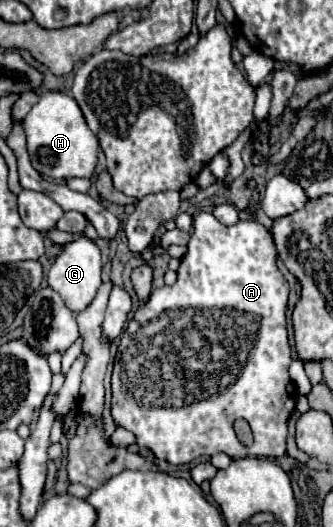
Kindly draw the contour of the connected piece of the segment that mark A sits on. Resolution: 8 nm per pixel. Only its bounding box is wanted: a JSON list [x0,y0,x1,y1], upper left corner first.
[112,213,296,465]

